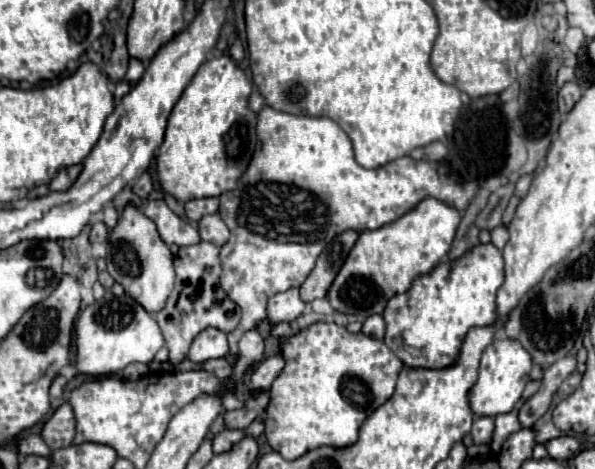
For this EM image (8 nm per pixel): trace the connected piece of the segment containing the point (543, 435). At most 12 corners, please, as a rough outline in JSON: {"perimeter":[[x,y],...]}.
{"perimeter":[[544,414],[534,426],[536,442],[548,442],[562,432]]}

